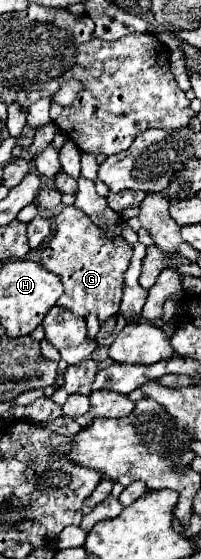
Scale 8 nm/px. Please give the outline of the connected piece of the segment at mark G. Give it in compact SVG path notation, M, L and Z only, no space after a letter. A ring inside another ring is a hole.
M65 206L55 218L55 234L49 240L47 248L41 252L43 266L57 274L63 282L63 296L57 300L57 306L69 310L75 316L97 314L99 324L105 324L119 312L125 272L131 260L131 244L123 236L109 236L101 226L77 210L75 206Z

